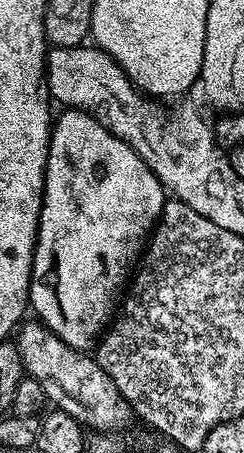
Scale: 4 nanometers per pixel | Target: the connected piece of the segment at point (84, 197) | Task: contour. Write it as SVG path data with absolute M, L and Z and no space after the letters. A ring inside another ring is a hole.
M78 108L61 112L64 113L55 117L48 137L44 200L40 206L40 225L36 228L36 247L32 249L32 285L28 295L31 311L33 308L37 312L33 313L41 324L45 324L66 346L88 350L113 319L112 307L115 304L117 307L129 283L130 273L141 259L146 241L164 210L166 189L136 149L103 121Z

